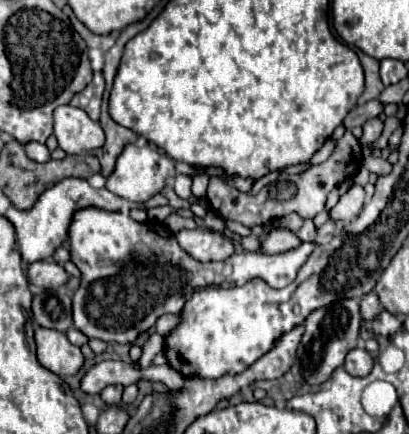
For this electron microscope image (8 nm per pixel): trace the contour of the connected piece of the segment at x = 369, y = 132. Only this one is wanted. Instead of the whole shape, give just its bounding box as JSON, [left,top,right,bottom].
[361,118,383,144]

